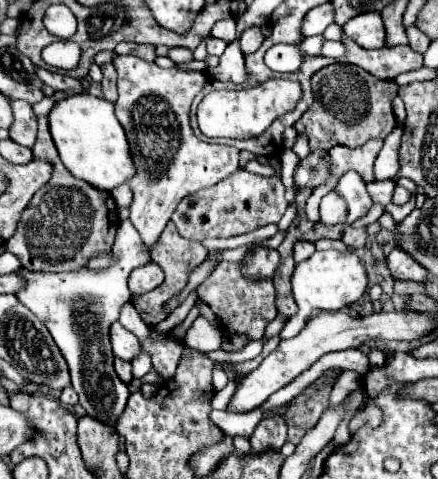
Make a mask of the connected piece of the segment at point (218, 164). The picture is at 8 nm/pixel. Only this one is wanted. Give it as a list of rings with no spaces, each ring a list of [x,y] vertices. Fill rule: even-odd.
[[[122,55],[114,59],[118,71],[118,101],[116,117],[126,131],[130,155],[134,163],[134,177],[128,181],[134,199],[130,205],[130,221],[142,237],[146,251],[150,253],[164,231],[174,207],[190,193],[206,189],[220,179],[232,175],[238,169],[238,149],[228,145],[212,145],[200,141],[188,121],[192,99],[208,83],[204,71],[190,69],[160,69],[156,63],[148,63],[134,55]],[[156,115],[160,125],[156,131]]]

